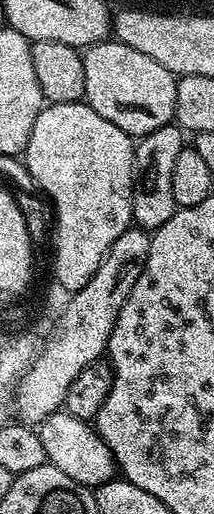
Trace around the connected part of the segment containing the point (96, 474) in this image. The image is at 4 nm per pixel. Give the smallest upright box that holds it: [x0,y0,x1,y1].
[36,409,116,488]

